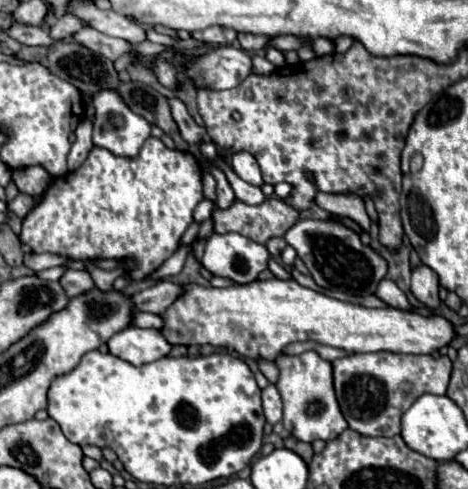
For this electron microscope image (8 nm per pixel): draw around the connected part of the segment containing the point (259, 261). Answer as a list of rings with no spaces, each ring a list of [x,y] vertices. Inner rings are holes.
[[[210,235],[204,247],[202,265],[218,277],[226,277],[238,285],[248,285],[260,279],[260,273],[268,269],[270,253],[264,245],[238,235]]]

